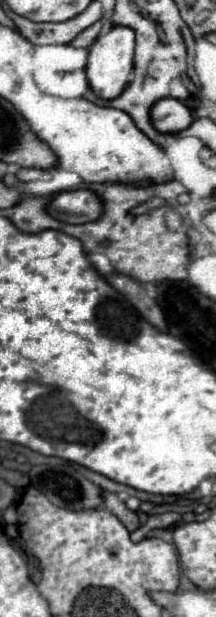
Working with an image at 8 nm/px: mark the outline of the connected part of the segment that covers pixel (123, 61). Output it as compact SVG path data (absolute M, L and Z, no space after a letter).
M111 27L105 35L97 37L97 41L89 47L89 61L87 61L87 81L93 93L101 99L115 99L123 93L129 75L133 71L133 49L135 49L135 33L129 27Z

